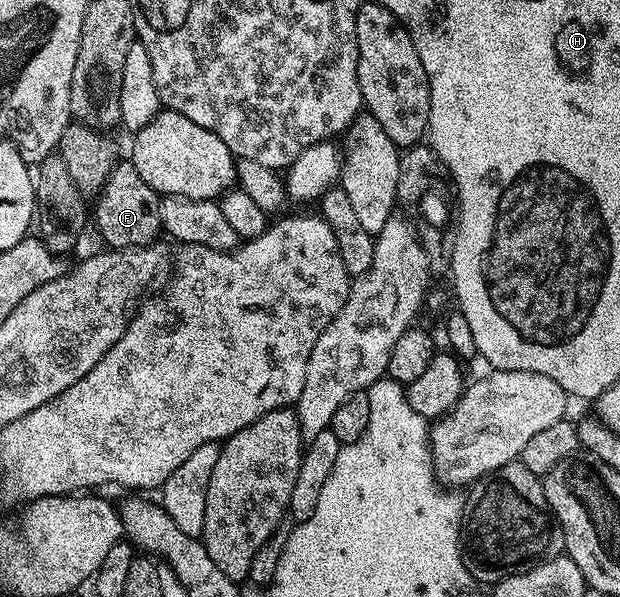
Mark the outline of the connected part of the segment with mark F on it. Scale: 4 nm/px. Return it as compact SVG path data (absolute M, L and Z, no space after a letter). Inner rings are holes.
M121 159L110 170L110 178L106 178L104 189L95 197L94 222L105 240L107 247L112 250L126 248L144 248L148 244L157 243L161 235L160 202L161 195L150 186L146 186L142 174L138 174L138 166L132 164L131 159Z

